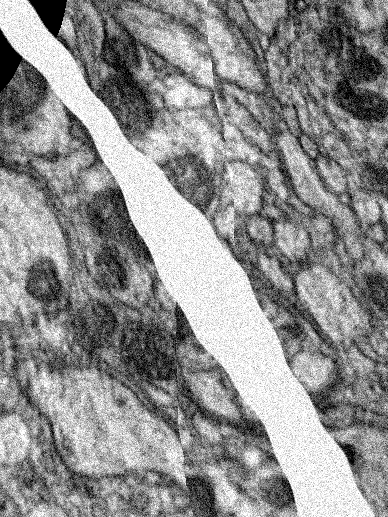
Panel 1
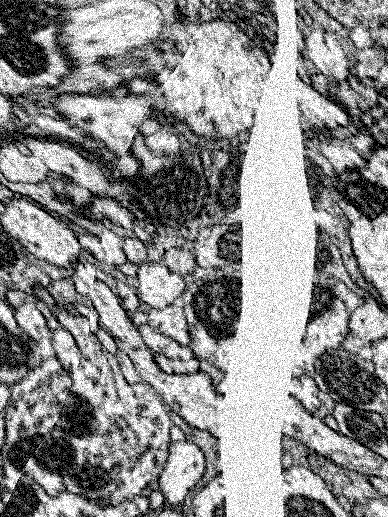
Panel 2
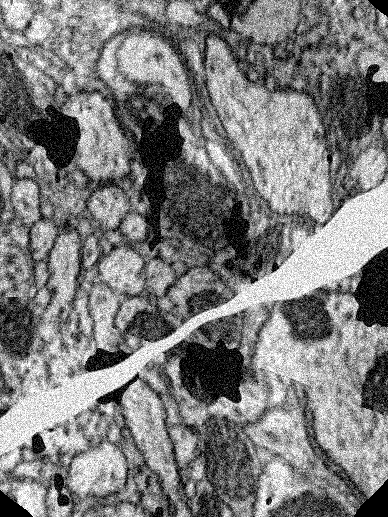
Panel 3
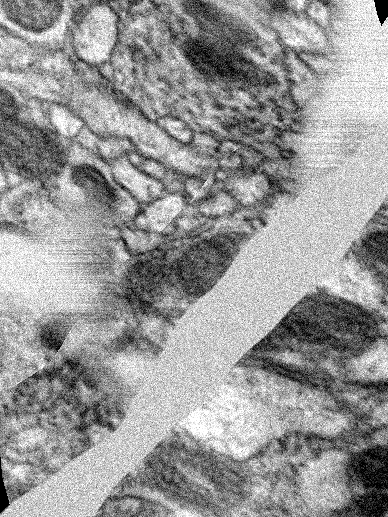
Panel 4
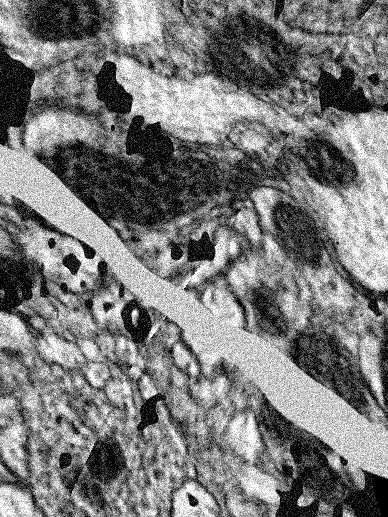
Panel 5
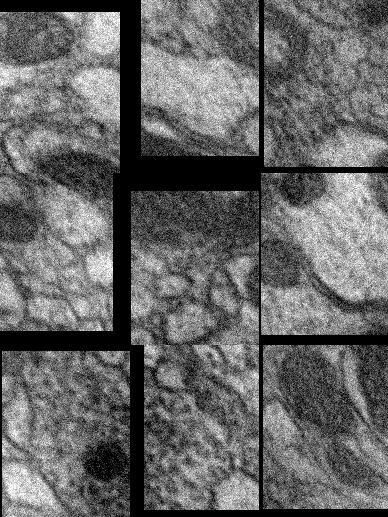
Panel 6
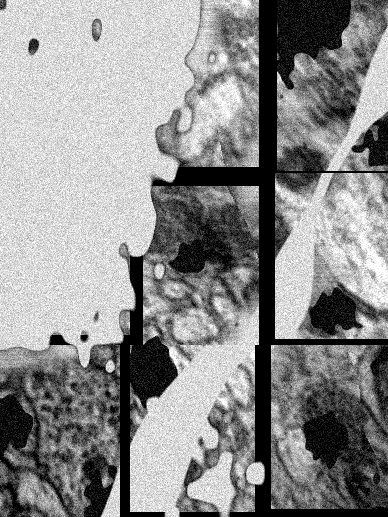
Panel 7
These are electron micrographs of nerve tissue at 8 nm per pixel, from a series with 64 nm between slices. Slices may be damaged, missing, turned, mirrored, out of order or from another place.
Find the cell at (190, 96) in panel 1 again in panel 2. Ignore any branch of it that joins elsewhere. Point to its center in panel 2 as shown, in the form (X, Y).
(306, 390)

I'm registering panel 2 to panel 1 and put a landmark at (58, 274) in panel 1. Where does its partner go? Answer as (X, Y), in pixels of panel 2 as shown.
(364, 218)

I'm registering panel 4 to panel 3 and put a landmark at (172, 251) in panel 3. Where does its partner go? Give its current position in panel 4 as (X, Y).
(185, 229)

